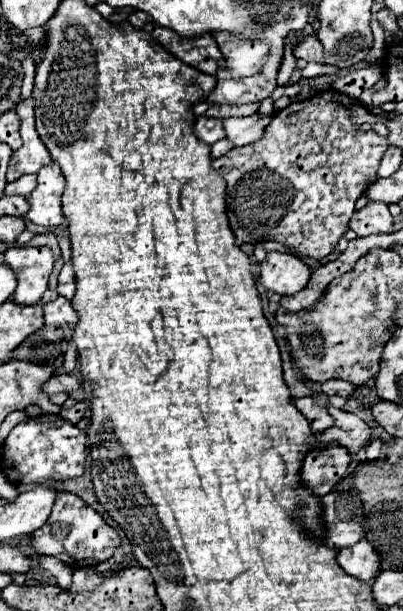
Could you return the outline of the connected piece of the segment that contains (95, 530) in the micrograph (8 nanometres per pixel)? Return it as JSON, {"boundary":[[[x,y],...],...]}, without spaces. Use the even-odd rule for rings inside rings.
{"boundary":[[[59,491],[49,519],[45,521],[43,527],[33,531],[31,543],[37,553],[53,555],[65,565],[69,565],[71,569],[79,569],[91,565],[95,567],[101,561],[107,561],[113,555],[115,547],[121,543],[121,539],[119,533],[113,527],[109,527],[97,511],[93,511],[89,505],[83,503],[83,499],[79,499],[73,493]]]}

